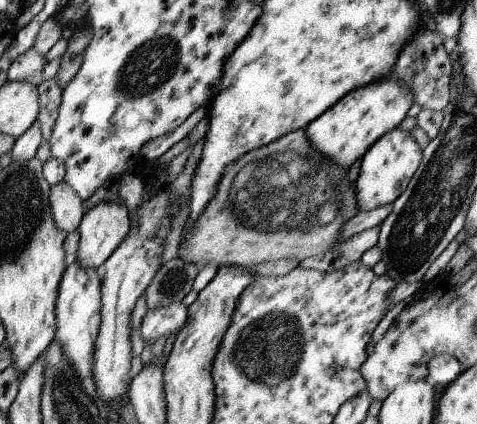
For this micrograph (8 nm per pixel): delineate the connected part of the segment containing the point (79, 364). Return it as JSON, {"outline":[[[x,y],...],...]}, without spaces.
{"outline":[[[74,261],[68,270],[64,271],[63,281],[60,283],[59,300],[56,302],[56,320],[58,328],[56,338],[64,353],[76,368],[80,376],[82,387],[100,408],[108,407],[96,398],[96,384],[92,378],[92,367],[95,361],[96,339],[99,337],[100,322],[103,320],[103,281],[94,267],[84,267]]]}

